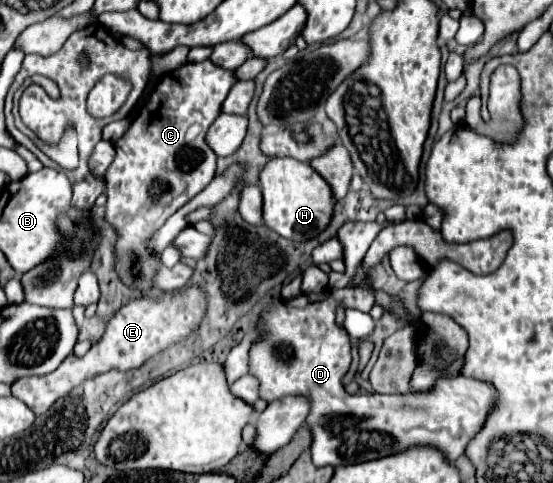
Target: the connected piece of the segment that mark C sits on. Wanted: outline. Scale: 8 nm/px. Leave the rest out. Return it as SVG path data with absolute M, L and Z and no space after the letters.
M210 60L204 62L186 62L178 70L164 74L158 82L146 104L140 108L138 116L132 120L130 130L114 144L116 158L106 172L106 222L116 230L118 240L114 246L116 254L116 274L138 292L152 290L154 276L160 268L160 256L150 254L150 238L164 226L168 216L172 216L178 208L190 202L198 192L202 192L208 182L216 174L218 156L210 150L206 142L206 130L214 124L214 120L222 114L222 102L226 94L232 90L238 78L234 78L234 70L226 70L216 66Z

